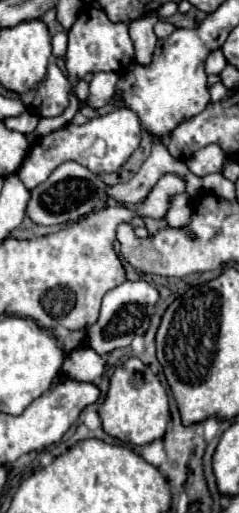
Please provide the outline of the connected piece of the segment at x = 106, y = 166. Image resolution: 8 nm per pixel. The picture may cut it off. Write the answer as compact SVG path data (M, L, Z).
M116 109L112 113L100 115L90 119L84 125L74 125L68 123L62 129L40 137L36 143L32 143L22 167L20 167L20 179L28 189L34 189L36 185L44 183L48 179L48 175L62 165L64 161L76 161L82 163L84 167L88 167L90 171L94 171L96 175L100 173L114 173L118 171L128 159L130 155L138 149L140 145L140 119L132 109Z

